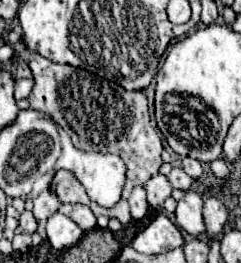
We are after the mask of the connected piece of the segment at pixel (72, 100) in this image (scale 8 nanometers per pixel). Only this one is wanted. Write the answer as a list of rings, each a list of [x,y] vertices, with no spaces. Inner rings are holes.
[[[34,54],[30,60],[30,70],[34,76],[34,90],[28,96],[30,108],[40,110],[52,116],[52,120],[68,132],[72,138],[72,144],[76,148],[84,150],[102,150],[110,154],[118,154],[124,164],[126,164],[126,186],[122,192],[122,198],[116,206],[112,208],[102,208],[96,202],[92,202],[88,196],[84,196],[84,186],[76,180],[76,176],[68,170],[58,170],[54,180],[52,180],[52,192],[60,198],[62,204],[86,204],[92,208],[96,216],[104,214],[108,218],[118,218],[124,226],[132,220],[130,210],[128,210],[128,196],[134,186],[144,186],[150,176],[154,176],[162,164],[160,152],[162,152],[162,138],[160,134],[152,128],[150,124],[150,114],[148,114],[148,104],[146,96],[142,90],[122,90],[122,88],[112,88],[110,82],[104,78],[98,78],[96,74],[68,66],[68,64],[54,64],[40,54]]]

